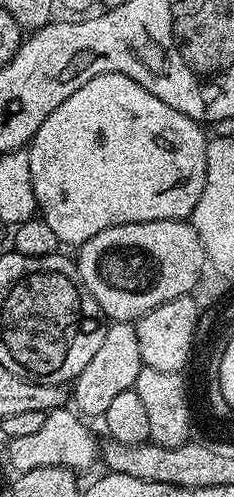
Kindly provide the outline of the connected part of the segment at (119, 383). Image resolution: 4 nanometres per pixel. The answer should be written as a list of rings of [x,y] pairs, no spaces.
[[[111,321],[104,332],[100,349],[94,353],[92,360],[88,360],[84,372],[80,372],[72,383],[73,409],[87,419],[101,419],[116,400],[116,396],[120,396],[120,392],[134,389],[136,376],[140,376],[142,367],[140,340],[136,340],[135,323]]]

